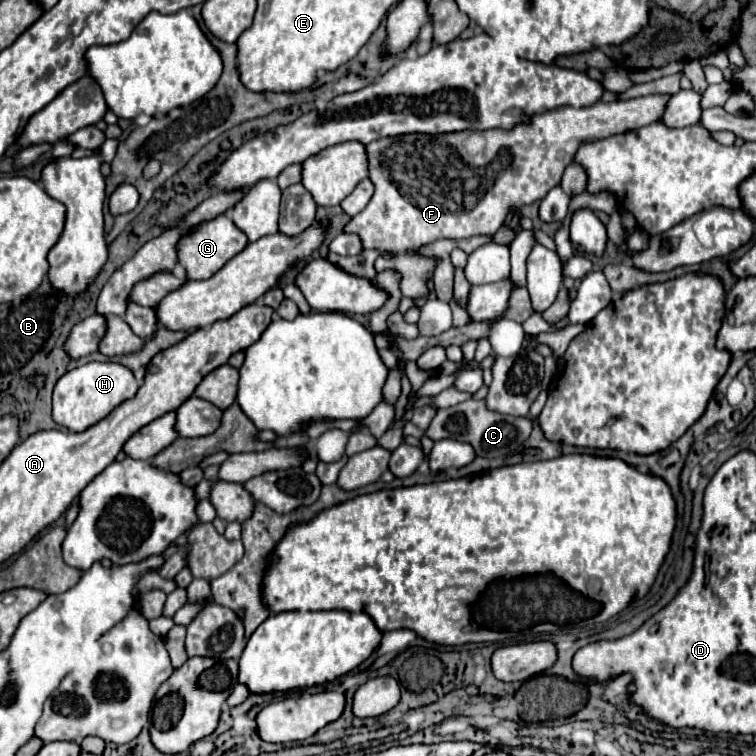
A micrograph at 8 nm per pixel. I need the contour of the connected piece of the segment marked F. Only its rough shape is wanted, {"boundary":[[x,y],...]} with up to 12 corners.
{"boundary":[[670,94],[564,106],[512,130],[366,146],[376,192],[344,232],[429,298],[438,238],[496,234],[586,140]]}

